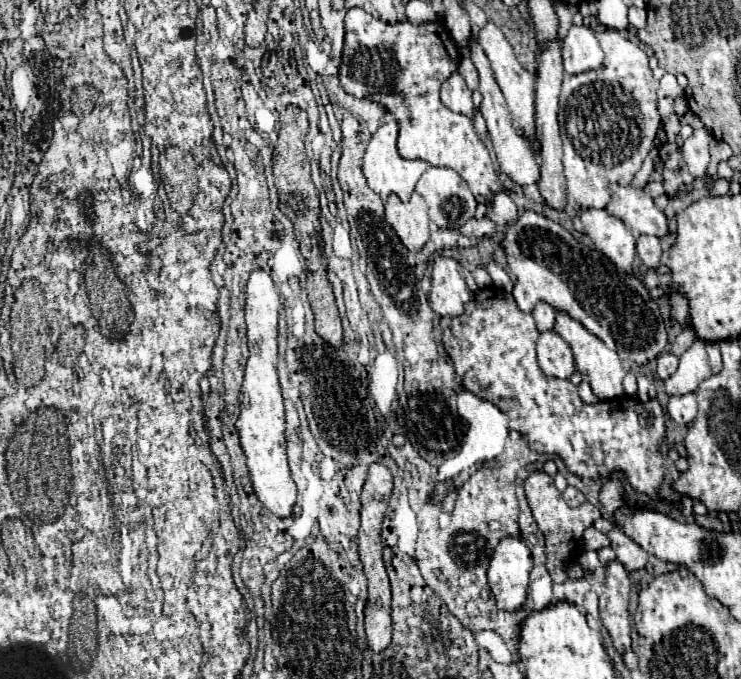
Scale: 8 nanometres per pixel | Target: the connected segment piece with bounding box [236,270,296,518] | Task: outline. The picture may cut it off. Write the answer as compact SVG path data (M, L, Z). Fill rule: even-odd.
M264 270L250 274L246 284L246 326L248 326L248 348L250 358L244 372L240 390L240 418L236 428L240 432L240 444L246 454L246 464L252 476L252 486L258 500L276 516L292 516L296 504L296 484L290 476L286 456L286 426L284 426L284 400L280 394L280 382L276 376L278 362L278 312L282 308L280 294L272 278Z

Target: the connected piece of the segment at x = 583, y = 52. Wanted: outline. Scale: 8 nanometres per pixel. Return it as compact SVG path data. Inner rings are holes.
M572 26L562 44L562 58L568 74L600 68L604 62L604 52L598 44L596 32L588 26Z

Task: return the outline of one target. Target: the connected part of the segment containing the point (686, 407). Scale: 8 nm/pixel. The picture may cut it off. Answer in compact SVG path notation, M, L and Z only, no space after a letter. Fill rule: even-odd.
M684 394L684 396L670 396L668 402L668 414L676 424L692 424L696 418L698 406L696 406L696 396L694 394Z

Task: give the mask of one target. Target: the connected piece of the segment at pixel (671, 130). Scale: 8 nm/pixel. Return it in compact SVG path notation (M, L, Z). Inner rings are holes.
M668 97L658 101L658 110L661 120L664 123L664 129L667 135L666 142L674 142L681 130L680 121L682 117L674 112L673 100Z

